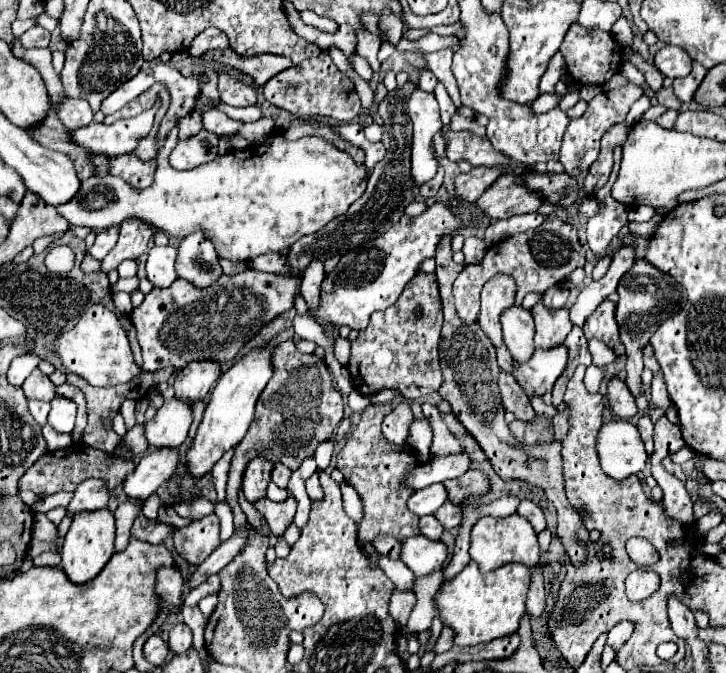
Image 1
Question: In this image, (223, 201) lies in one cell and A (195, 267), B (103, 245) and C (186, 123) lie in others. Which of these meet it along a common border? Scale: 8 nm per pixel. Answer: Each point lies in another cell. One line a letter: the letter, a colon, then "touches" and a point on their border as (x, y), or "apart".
A: touches (205, 237)
B: touches (107, 228)
C: touches (177, 131)

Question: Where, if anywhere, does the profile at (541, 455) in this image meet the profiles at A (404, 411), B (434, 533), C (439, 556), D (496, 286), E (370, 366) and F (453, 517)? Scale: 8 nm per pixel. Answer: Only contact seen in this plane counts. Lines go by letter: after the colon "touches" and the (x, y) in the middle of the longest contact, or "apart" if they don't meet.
A: apart
B: apart
C: apart
D: touches (486, 334)
E: touches (440, 330)
F: apart

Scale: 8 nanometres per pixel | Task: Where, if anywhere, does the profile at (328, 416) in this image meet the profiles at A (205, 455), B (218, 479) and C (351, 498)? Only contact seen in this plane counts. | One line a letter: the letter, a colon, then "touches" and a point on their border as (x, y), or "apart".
A: touches (256, 399)
B: touches (227, 475)
C: apart

